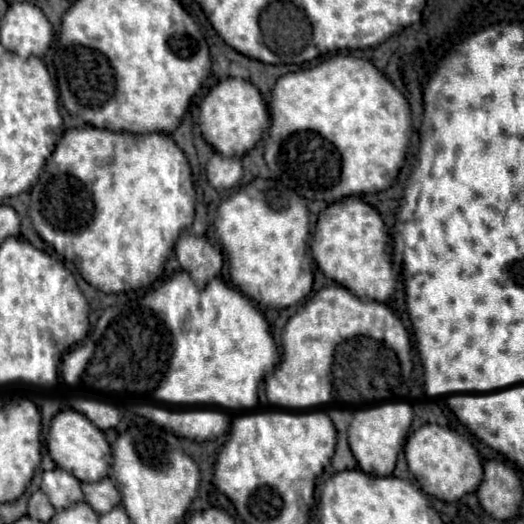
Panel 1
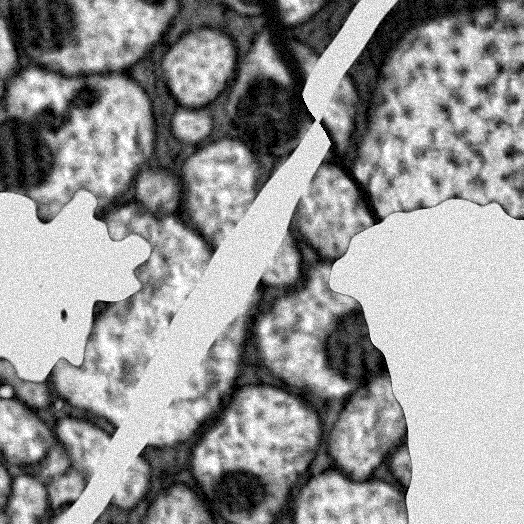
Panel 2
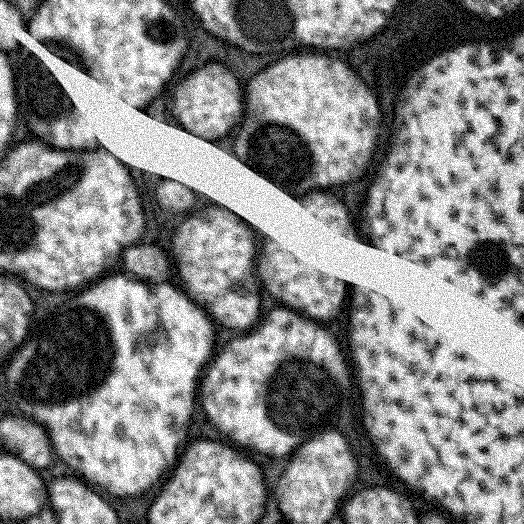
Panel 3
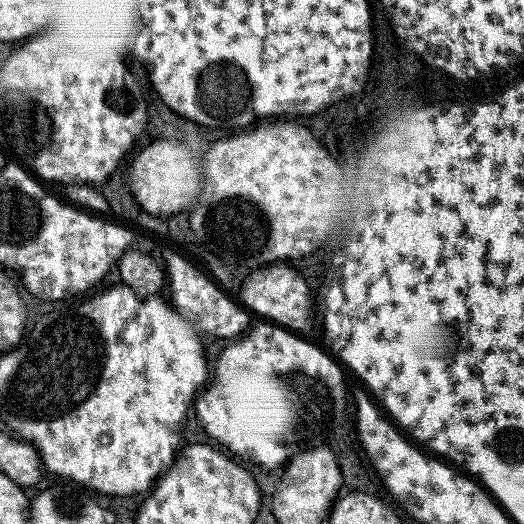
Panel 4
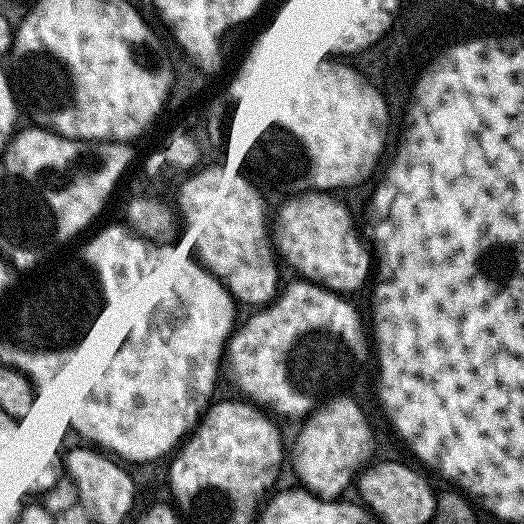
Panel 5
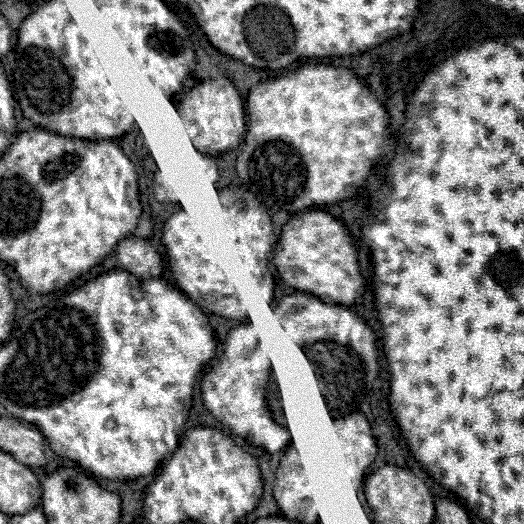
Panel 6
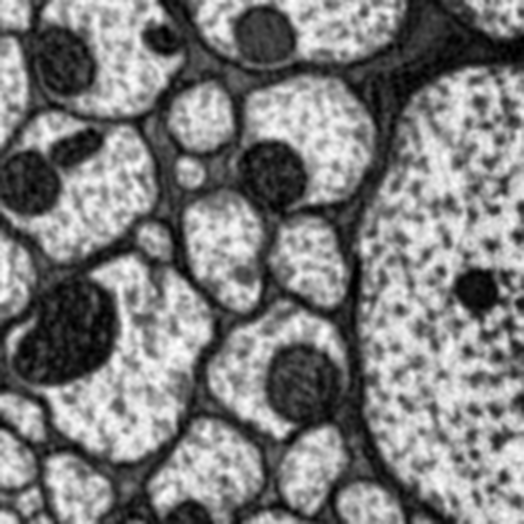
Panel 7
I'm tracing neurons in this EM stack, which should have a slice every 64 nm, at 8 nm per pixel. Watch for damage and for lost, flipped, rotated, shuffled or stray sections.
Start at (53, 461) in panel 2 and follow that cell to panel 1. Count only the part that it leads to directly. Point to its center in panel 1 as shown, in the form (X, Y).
(102, 497)

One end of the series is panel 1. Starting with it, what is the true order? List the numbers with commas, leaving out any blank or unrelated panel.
1, 4, 6, 7, 3, 5, 2

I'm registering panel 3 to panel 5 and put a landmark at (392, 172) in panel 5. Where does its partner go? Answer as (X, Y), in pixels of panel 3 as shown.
(384, 168)

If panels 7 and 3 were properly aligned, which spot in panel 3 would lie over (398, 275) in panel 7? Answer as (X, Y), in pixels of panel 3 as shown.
(411, 253)

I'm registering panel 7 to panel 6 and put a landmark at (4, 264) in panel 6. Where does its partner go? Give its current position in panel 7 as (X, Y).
(24, 238)

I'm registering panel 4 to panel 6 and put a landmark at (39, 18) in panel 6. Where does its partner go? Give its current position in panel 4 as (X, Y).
(21, 57)

